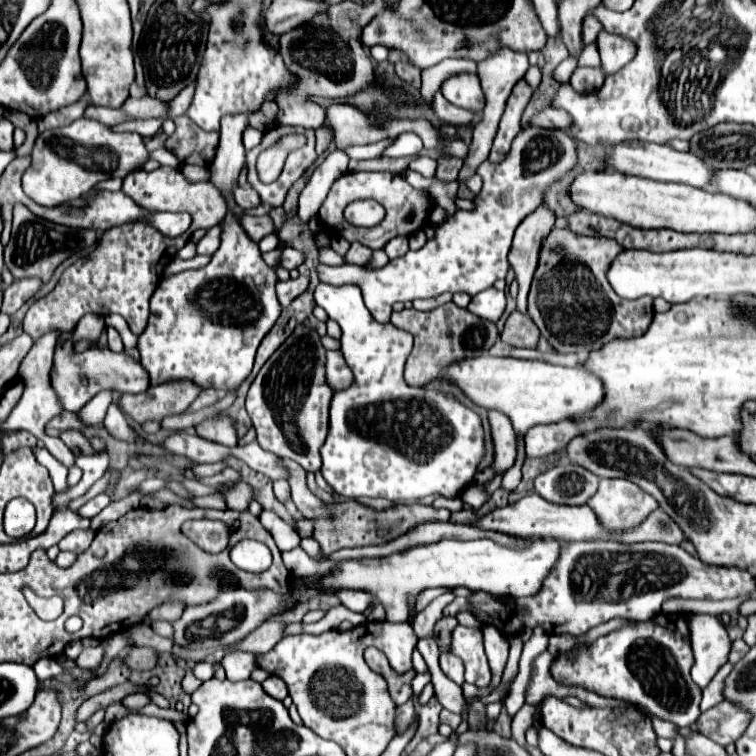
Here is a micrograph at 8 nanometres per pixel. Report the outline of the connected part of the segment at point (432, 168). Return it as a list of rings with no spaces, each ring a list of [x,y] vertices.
[[[424,156],[412,161],[408,168],[417,171],[424,177],[433,177],[435,176],[437,162],[428,156]]]

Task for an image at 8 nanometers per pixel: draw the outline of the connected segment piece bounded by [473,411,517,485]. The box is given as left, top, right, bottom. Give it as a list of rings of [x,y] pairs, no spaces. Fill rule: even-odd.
[[[489,411],[489,423],[491,423],[491,437],[493,437],[493,463],[479,471],[477,477],[473,479],[475,485],[487,485],[497,473],[503,473],[505,469],[509,469],[515,461],[515,431],[511,421],[499,413],[499,411]]]

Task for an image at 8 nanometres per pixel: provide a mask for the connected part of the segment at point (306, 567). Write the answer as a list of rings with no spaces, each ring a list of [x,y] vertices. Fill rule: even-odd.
[[[301,547],[283,553],[283,561],[285,567],[289,569],[289,573],[293,575],[303,575],[303,577],[311,577],[311,575],[327,575],[329,569],[335,565],[335,561],[327,561],[327,563],[317,563],[313,561]]]

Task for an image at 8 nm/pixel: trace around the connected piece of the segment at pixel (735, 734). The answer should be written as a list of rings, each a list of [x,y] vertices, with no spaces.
[[[721,701],[719,705],[701,713],[697,719],[699,733],[703,733],[705,737],[723,747],[735,743],[735,739],[741,737],[747,725],[749,725],[749,713],[745,713],[739,705],[729,701]]]

